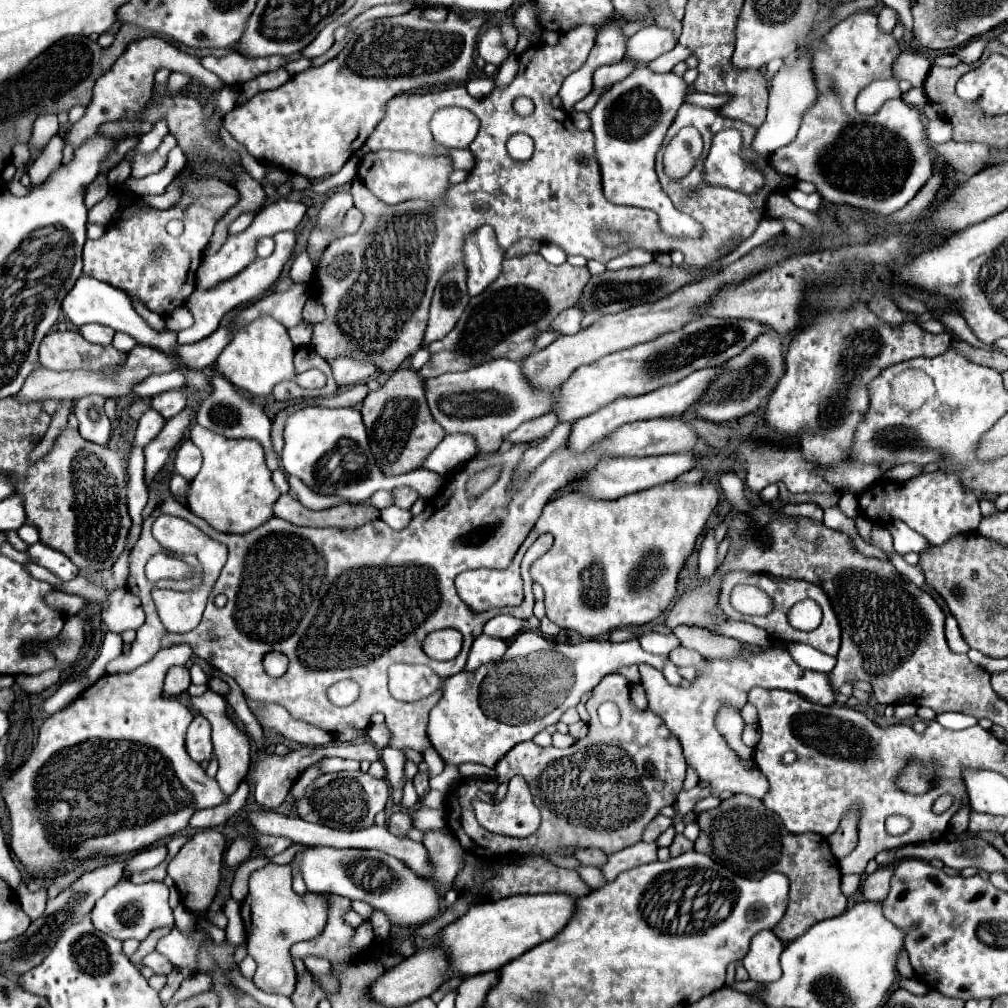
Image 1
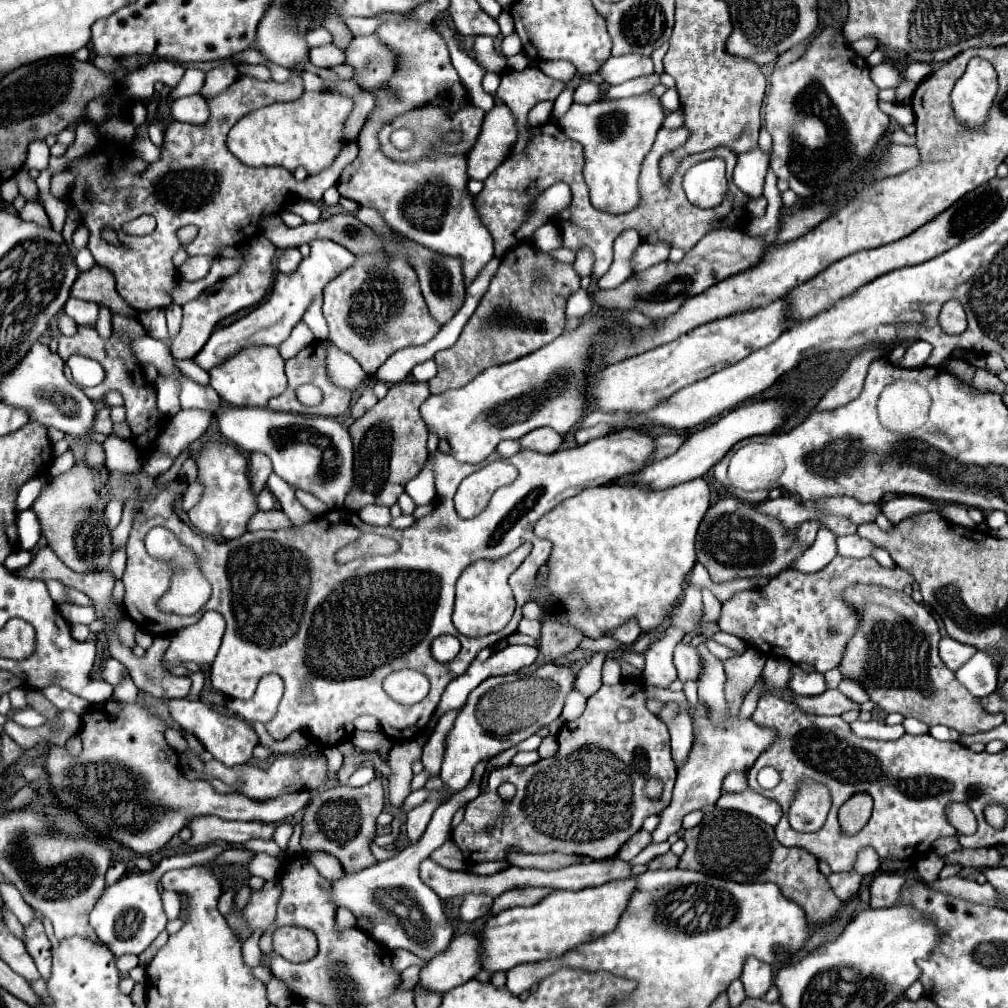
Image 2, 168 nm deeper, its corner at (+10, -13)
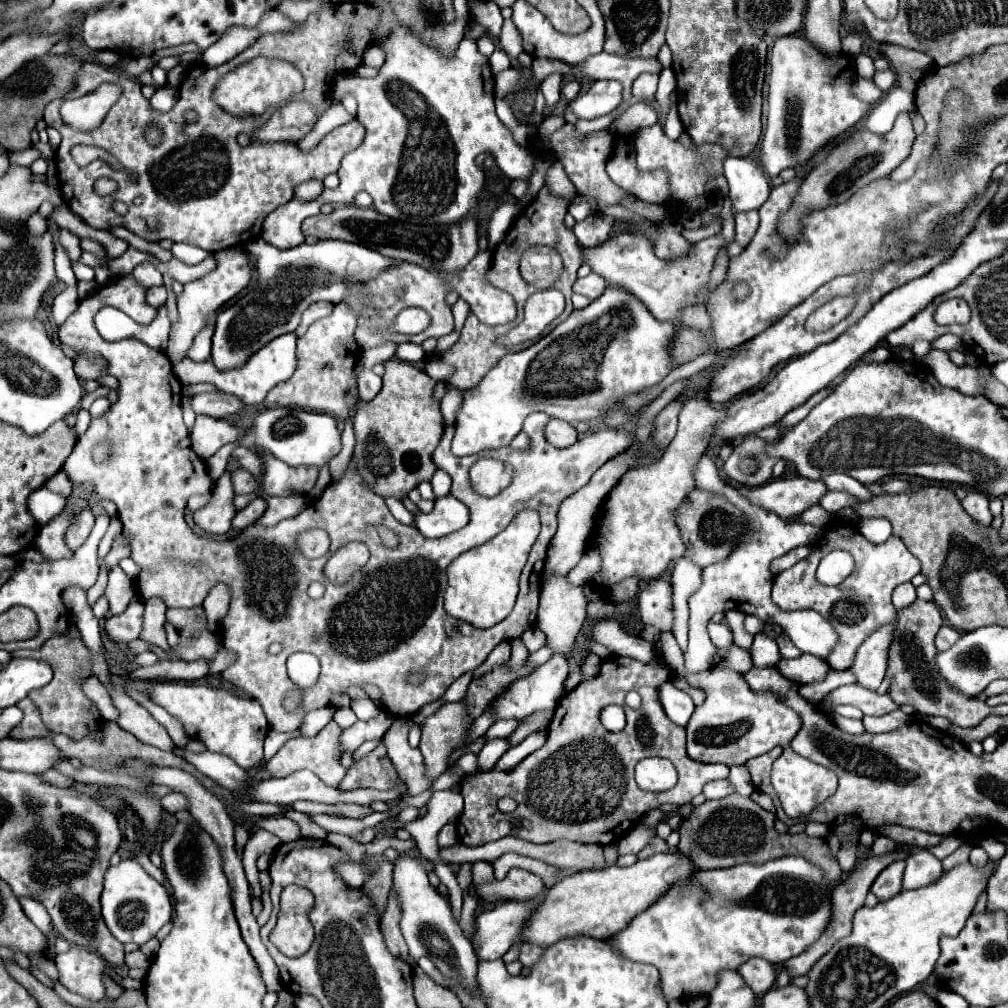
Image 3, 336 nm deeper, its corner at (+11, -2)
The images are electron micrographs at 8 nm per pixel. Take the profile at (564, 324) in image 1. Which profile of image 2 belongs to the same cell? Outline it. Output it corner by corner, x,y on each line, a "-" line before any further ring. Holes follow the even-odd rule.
579,289
569,297
565,317
567,317
567,321
573,317
585,317
591,311
591,307
593,307
593,301
589,299
589,293
585,289

